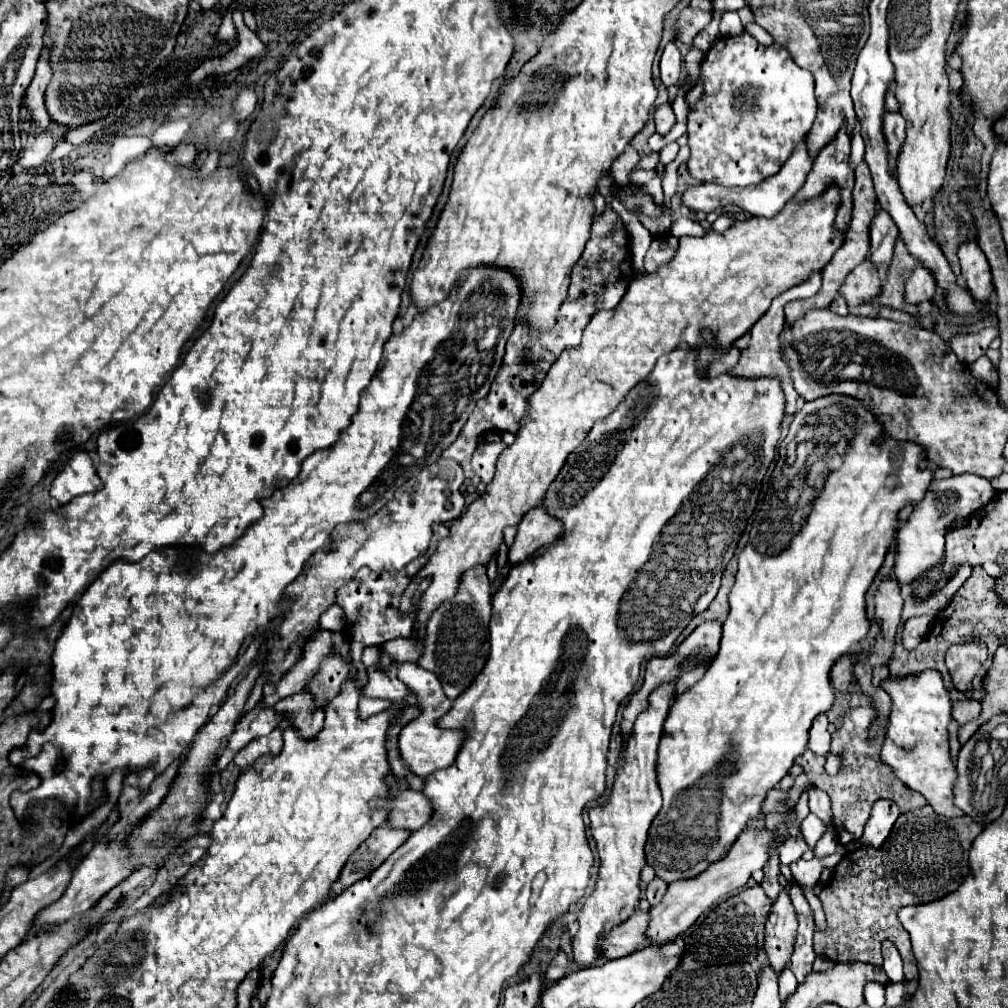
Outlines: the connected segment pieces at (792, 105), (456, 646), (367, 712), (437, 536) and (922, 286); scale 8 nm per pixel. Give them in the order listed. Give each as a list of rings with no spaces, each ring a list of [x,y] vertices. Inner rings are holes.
[[[747,32],[717,38],[701,62],[701,84],[703,94],[689,108],[687,118],[687,136],[691,148],[687,170],[701,184],[751,186],[777,174],[795,146],[803,142],[817,114],[817,100],[813,94],[815,80],[811,72],[799,68],[791,60],[787,48],[779,44],[763,46]]]
[[[485,566],[471,568],[463,572],[457,596],[451,602],[441,604],[425,626],[425,648],[419,660],[419,666],[433,672],[447,698],[455,700],[469,684],[475,680],[475,674],[483,668],[483,662],[489,656],[489,618],[491,618],[491,586],[485,572]]]
[[[361,696],[361,700],[359,700],[359,716],[373,716],[377,712],[391,710],[391,706],[393,706],[393,702],[389,702],[389,700]]]
[[[434,524],[432,526],[433,536],[430,542],[430,546],[426,554],[430,557],[435,553],[435,549],[441,539],[449,535],[449,528],[444,524]]]
[[[917,266],[917,270],[913,272],[911,280],[905,286],[905,300],[909,304],[919,304],[923,300],[931,300],[935,290],[937,290],[935,276],[925,266]]]

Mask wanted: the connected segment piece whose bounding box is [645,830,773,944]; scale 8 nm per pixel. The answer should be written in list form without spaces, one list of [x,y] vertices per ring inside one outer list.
[[[751,830],[741,832],[741,836],[735,840],[731,846],[729,854],[723,856],[719,862],[713,862],[705,872],[691,880],[677,880],[667,886],[667,892],[663,900],[657,906],[649,908],[649,926],[647,926],[647,940],[651,944],[667,944],[669,940],[679,938],[701,914],[713,910],[719,906],[725,898],[737,894],[741,888],[745,888],[747,880],[751,878],[753,872],[761,870],[763,864],[767,862],[769,854],[769,842],[773,840],[773,834],[769,830],[761,830],[761,834],[753,834]]]

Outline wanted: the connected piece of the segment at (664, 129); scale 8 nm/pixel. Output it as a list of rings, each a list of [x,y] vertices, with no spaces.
[[[669,102],[657,106],[655,112],[653,112],[653,118],[655,118],[655,124],[657,124],[657,132],[663,134],[663,136],[665,136],[665,134],[673,128],[673,124],[675,124],[675,114],[673,114]]]

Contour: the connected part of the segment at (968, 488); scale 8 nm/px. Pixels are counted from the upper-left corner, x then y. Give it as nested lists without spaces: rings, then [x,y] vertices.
[[[961,474],[951,476],[943,480],[933,480],[925,498],[917,504],[913,504],[913,512],[907,518],[907,522],[897,530],[895,536],[895,566],[893,574],[901,584],[913,582],[923,570],[931,568],[943,558],[945,550],[945,534],[951,526],[951,522],[957,516],[971,516],[973,512],[981,510],[989,500],[993,498],[995,490],[989,484],[987,478],[979,478],[973,474]]]

